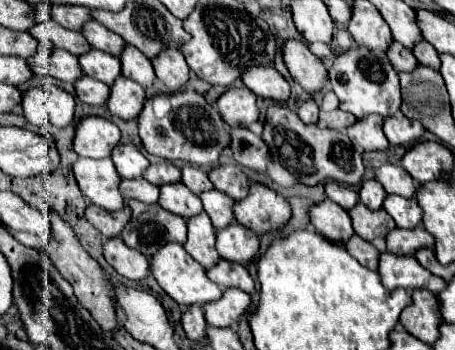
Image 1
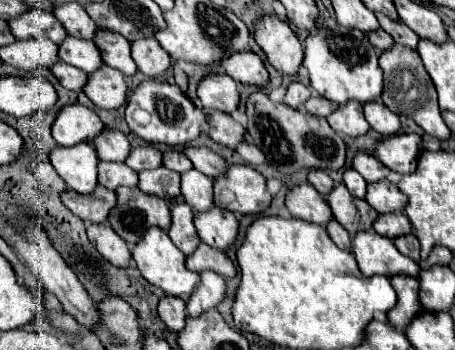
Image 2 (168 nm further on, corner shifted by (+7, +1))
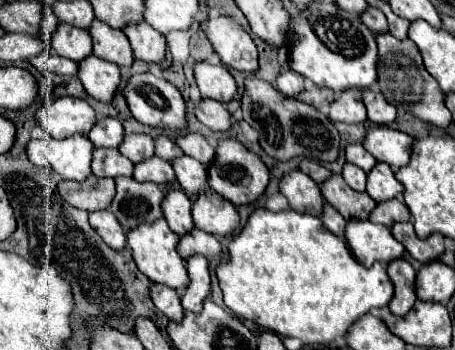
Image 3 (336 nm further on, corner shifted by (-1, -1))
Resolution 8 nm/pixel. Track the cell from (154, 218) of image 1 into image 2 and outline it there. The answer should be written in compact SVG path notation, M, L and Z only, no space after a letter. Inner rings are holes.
M120 188L116 194L118 204L110 212L108 222L130 248L134 248L136 242L144 236L144 230L154 226L168 230L172 224L168 202L148 196L138 188Z

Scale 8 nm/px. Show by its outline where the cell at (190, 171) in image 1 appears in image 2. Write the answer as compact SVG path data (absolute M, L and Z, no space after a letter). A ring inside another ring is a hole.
M166 152L164 154L164 166L178 172L178 174L184 174L184 170L192 170L192 162L182 154L182 152Z

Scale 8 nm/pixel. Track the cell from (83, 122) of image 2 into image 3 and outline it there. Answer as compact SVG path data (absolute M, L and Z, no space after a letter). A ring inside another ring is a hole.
M60 96L40 106L36 120L50 136L68 138L72 134L88 134L96 122L96 116L86 100Z

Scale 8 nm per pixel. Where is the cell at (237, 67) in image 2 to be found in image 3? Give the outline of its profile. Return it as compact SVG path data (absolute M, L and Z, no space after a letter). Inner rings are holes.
M230 16L210 18L206 22L204 32L214 52L228 68L242 70L248 74L258 70L258 50L254 40Z

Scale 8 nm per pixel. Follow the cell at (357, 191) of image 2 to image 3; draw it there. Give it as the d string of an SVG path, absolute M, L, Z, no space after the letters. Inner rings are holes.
M346 162L342 168L342 176L352 190L358 190L358 192L366 190L366 172L362 168L356 168L354 164Z

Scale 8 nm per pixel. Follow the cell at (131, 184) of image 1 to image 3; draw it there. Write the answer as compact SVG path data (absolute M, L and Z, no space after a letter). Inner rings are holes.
M96 148L92 158L92 172L96 176L116 178L116 176L132 176L134 164L122 156L116 148Z

